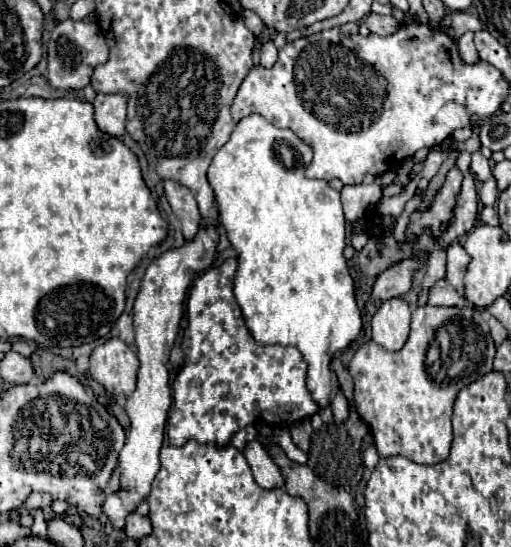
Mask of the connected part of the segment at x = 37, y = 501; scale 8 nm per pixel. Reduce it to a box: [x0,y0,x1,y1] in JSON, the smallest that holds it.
[24,492,54,510]

